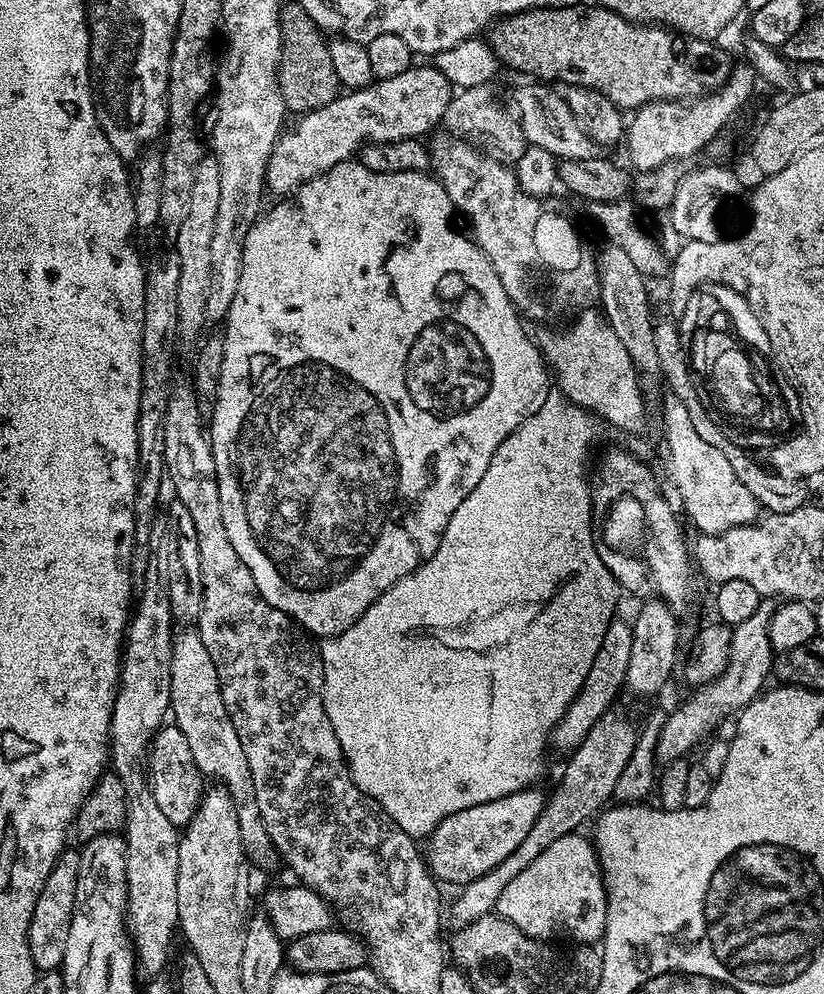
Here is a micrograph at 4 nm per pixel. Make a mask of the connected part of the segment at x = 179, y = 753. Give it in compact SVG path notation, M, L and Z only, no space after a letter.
M165 726L152 737L152 746L148 750L148 781L152 787L154 799L158 802L158 810L170 818L177 826L186 826L194 818L200 805L200 797L206 791L205 777L200 775L194 762L194 754L190 754L190 746L186 743L186 734L175 726Z

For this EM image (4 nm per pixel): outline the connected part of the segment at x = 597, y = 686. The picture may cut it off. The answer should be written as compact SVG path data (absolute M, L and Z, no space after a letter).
M614 618L602 638L602 646L598 646L598 654L594 654L594 663L590 665L590 674L586 674L586 682L578 690L576 697L570 702L566 714L552 727L550 733L551 747L556 747L563 754L571 754L575 748L582 746L582 738L590 734L590 726L598 722L598 718L609 715L612 703L616 700L620 688L625 687L626 670L630 666L630 650L634 646L632 625L626 619Z

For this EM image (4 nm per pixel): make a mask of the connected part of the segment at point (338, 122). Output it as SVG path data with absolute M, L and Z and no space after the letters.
M413 66L394 78L376 80L366 88L345 91L336 97L334 102L322 106L313 112L305 112L299 117L296 125L289 127L276 141L274 150L268 159L268 176L266 188L276 198L288 198L293 195L307 180L321 176L326 170L338 166L344 160L353 159L365 144L381 144L409 138L427 137L427 132L436 123L448 115L448 103L454 99L454 85L435 66L419 68Z

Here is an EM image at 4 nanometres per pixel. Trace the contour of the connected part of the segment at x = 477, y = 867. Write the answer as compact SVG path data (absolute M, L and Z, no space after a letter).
M524 788L494 802L482 802L482 806L470 806L470 810L458 810L458 814L447 816L426 840L429 872L437 881L463 886L494 870L506 854L514 854L514 850L522 846L522 838L530 834L538 814L544 809L545 793L536 791L540 790Z

